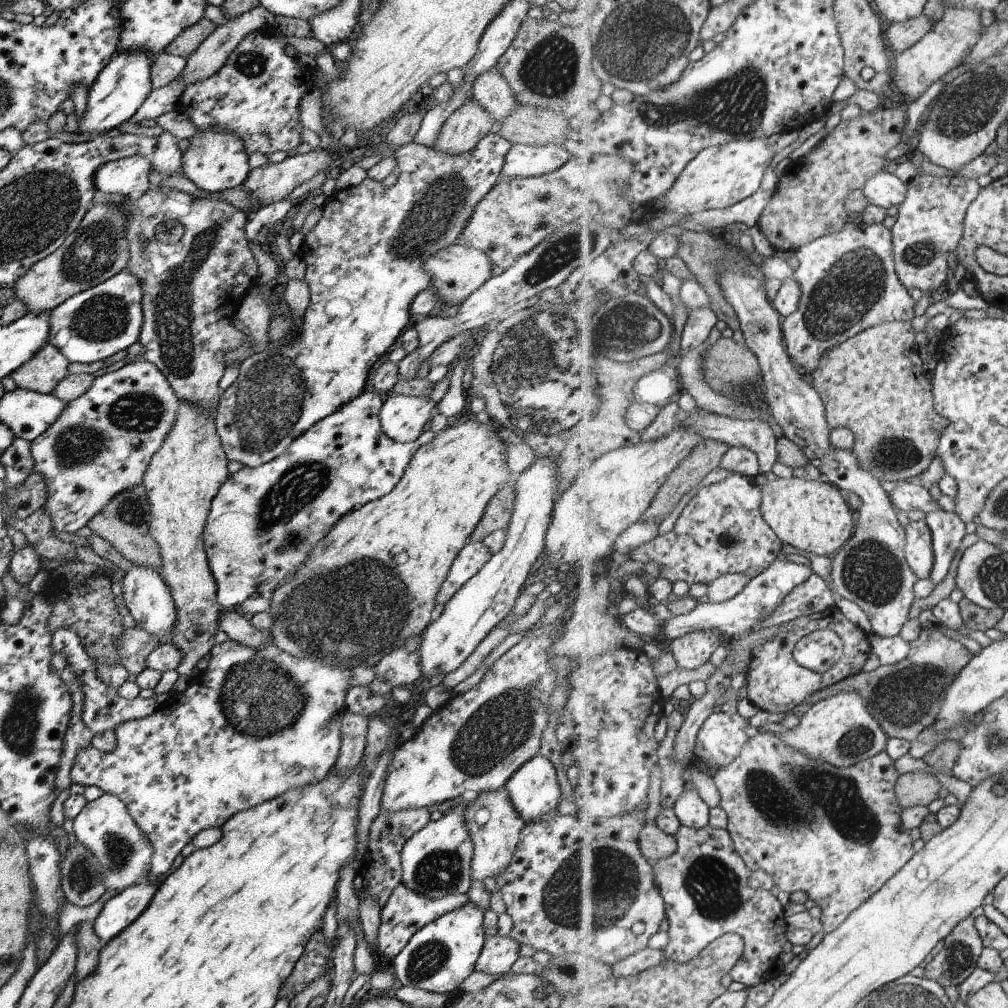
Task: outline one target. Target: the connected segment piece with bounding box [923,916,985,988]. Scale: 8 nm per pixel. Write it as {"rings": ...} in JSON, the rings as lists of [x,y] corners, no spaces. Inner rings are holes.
{"rings":[[[968,916],[963,919],[944,940],[943,948],[932,958],[925,967],[925,976],[941,983],[941,986],[960,985],[975,972],[978,960],[984,951],[984,939],[976,927],[976,917]]]}

